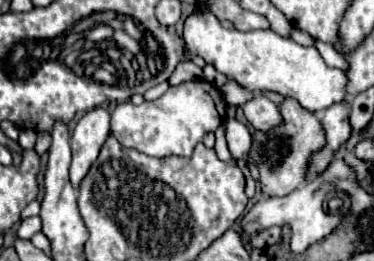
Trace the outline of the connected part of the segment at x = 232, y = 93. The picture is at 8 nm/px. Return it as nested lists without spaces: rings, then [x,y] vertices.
[[[230,80],[226,86],[222,86],[222,94],[224,94],[224,100],[228,104],[234,104],[234,106],[244,106],[246,102],[250,102],[254,98],[252,92],[244,90],[240,84],[236,84],[234,80]]]

